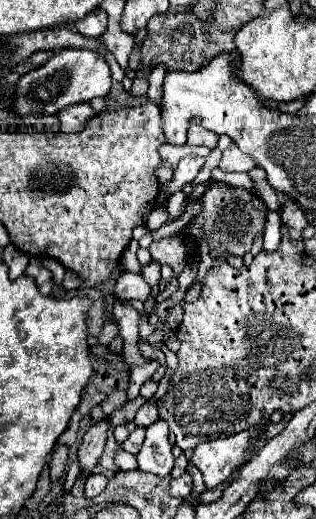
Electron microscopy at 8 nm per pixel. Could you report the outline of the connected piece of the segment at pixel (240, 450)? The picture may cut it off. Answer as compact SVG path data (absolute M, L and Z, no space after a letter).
M260 422L246 432L204 442L194 448L190 462L202 472L208 490L216 490L220 484L230 480L232 474L254 456L254 442L266 426L266 422Z

